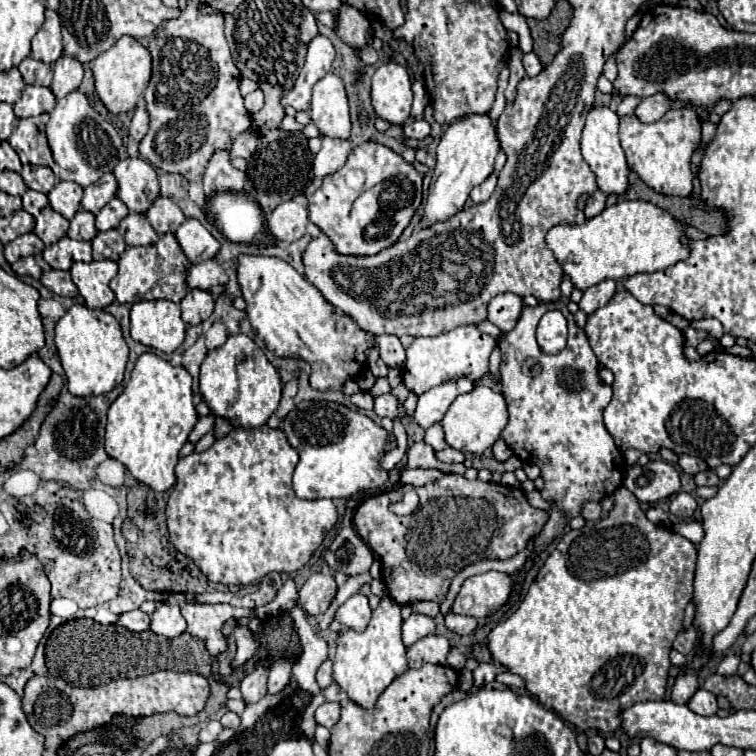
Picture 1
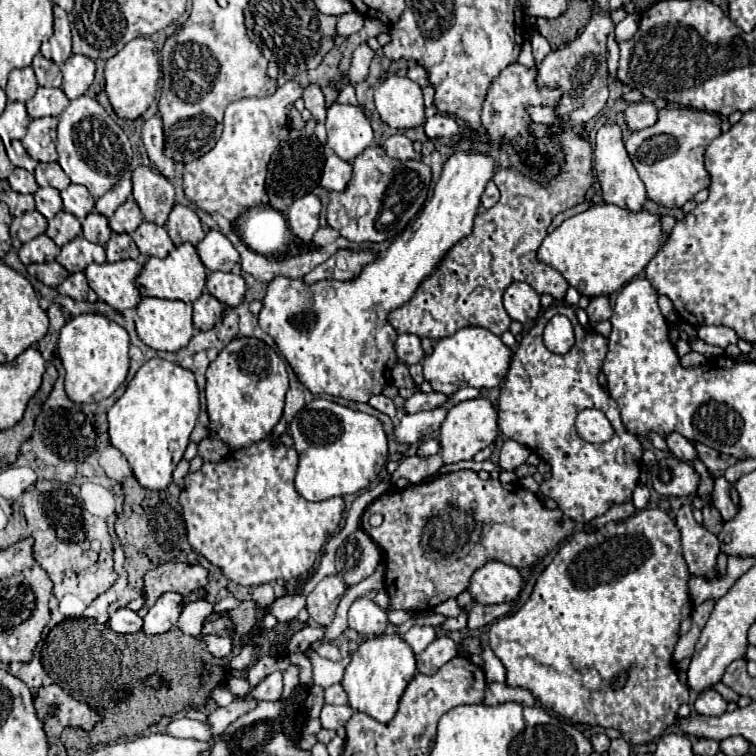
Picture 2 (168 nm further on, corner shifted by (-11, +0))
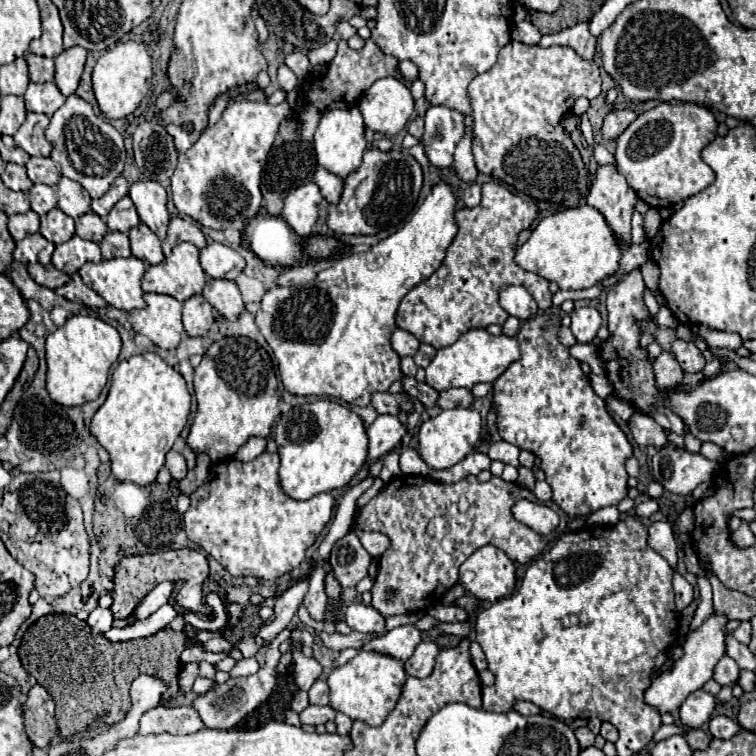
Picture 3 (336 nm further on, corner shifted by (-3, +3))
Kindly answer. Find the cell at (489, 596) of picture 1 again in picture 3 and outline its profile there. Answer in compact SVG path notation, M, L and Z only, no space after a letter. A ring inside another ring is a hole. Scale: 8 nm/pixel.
M494 545L476 549L459 568L459 583L480 601L500 601L516 587L516 569L510 557Z

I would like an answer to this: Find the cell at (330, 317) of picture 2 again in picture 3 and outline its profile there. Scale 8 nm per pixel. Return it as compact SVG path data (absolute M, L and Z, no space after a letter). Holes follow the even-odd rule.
M440 181L432 187L430 195L412 215L412 219L394 235L382 239L366 253L344 257L334 267L324 269L314 281L300 285L298 289L274 285L264 293L262 307L256 313L256 325L278 359L278 373L284 387L294 395L318 395L336 397L354 405L368 405L374 391L388 391L388 387L402 377L400 357L390 347L390 335L396 329L396 309L402 297L426 281L442 263L446 249L458 233L454 221L456 191L448 181Z

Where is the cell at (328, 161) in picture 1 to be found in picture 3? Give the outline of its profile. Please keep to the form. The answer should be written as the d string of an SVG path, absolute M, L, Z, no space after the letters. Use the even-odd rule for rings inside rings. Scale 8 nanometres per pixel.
M318 167L318 171L314 173L314 183L320 187L320 191L322 191L322 195L324 195L324 199L326 199L328 203L340 201L342 183L344 183L342 177L330 173L330 171L324 169L324 167Z

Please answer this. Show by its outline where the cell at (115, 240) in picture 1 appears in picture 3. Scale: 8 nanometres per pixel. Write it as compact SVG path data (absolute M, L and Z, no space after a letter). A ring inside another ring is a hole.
M108 231L104 239L100 241L102 259L114 259L114 257L130 257L130 243L128 233L120 231Z

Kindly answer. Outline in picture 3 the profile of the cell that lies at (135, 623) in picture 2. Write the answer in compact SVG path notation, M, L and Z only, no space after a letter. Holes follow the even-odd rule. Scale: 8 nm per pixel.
M96 607L96 609L88 615L88 619L86 619L86 623L88 623L92 629L96 629L98 633L106 633L108 629L112 629L112 621L114 621L112 611L110 611L110 609L102 609L102 607Z

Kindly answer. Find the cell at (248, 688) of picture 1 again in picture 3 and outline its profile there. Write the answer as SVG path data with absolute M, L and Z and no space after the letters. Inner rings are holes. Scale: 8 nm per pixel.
M158 705L150 711L146 711L140 719L140 733L172 733L172 735L184 735L184 733L196 733L204 729L204 723L196 709L192 707L170 707L170 705Z

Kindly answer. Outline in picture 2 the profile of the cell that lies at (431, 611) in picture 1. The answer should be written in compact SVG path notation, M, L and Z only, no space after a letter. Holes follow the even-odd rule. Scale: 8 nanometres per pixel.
M452 598L452 600L446 600L444 604L436 606L436 608L434 608L434 612L442 614L442 616L458 616L458 614L462 614L462 608L460 608L460 606L458 606L458 602Z

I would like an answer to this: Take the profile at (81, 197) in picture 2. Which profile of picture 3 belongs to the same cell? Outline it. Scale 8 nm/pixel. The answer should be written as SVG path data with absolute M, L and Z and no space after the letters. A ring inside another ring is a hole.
M62 177L56 185L56 195L58 195L58 207L72 219L84 215L90 209L90 195L84 191L80 183L72 179Z

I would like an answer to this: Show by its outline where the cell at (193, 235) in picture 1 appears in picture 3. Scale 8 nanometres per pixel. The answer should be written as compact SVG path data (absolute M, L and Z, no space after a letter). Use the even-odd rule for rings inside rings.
M212 241L200 249L200 265L208 277L234 281L236 275L244 269L244 259L232 247Z

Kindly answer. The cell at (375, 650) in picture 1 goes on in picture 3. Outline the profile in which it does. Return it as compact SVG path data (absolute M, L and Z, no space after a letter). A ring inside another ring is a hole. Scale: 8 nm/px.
M360 651L346 665L336 667L330 673L328 677L330 705L336 711L348 715L350 719L358 719L368 725L380 725L388 717L388 713L396 707L404 681L406 671L402 661L378 651Z

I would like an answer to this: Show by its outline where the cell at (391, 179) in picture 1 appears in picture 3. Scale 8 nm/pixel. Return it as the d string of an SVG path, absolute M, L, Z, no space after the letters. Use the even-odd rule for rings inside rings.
M372 147L364 153L360 167L344 179L344 193L340 201L328 205L326 225L336 235L376 235L380 231L392 231L400 223L404 223L414 211L420 187L422 187L420 163L408 151L384 153Z

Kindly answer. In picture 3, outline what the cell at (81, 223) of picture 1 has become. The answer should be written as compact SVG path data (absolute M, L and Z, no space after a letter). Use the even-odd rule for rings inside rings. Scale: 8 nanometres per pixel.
M92 211L84 213L82 217L76 219L76 235L94 243L100 243L104 239L104 235L108 233L106 223Z

